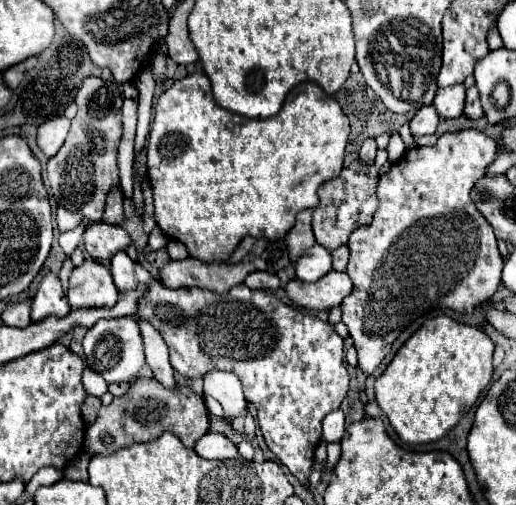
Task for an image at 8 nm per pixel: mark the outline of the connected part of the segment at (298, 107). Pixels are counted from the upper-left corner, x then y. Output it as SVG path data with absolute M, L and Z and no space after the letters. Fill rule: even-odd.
M194 73L194 75L188 75L188 77L180 79L180 81L174 81L174 85L168 87L158 97L158 103L156 103L156 109L154 109L154 123L152 123L152 129L150 129L150 135L148 135L148 179L150 179L150 185L152 185L152 193L154 193L156 225L160 227L160 231L168 239L184 243L188 253L190 253L190 257L200 259L202 263L208 263L208 265L214 263L214 261L226 261L246 235L250 235L250 237L264 237L264 239L276 239L276 237L280 239L294 225L294 217L298 215L298 211L318 207L318 195L316 195L318 187L322 183L326 183L328 179L334 179L334 177L340 175L348 133L350 133L348 117L342 113L342 109L336 103L336 99L332 95L324 93L320 85L310 83L310 81L296 85L288 93L280 113L276 113L270 119L248 119L248 117L236 115L236 113L216 105L214 97L212 97L210 79L206 77L206 73Z

